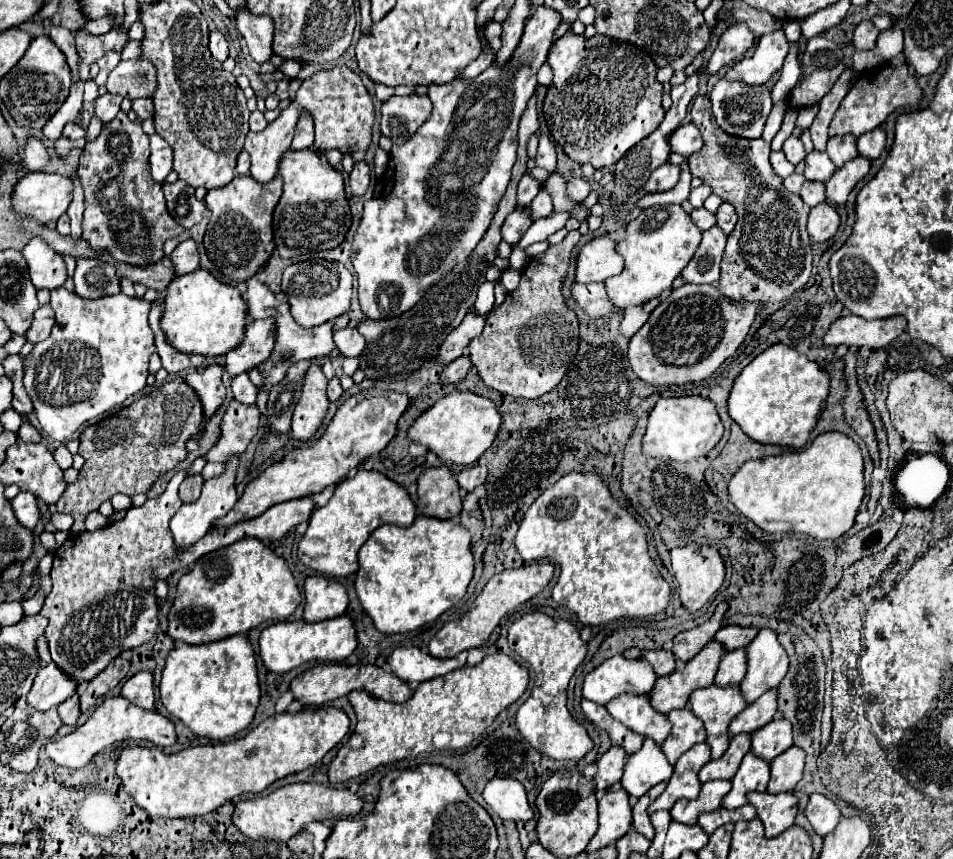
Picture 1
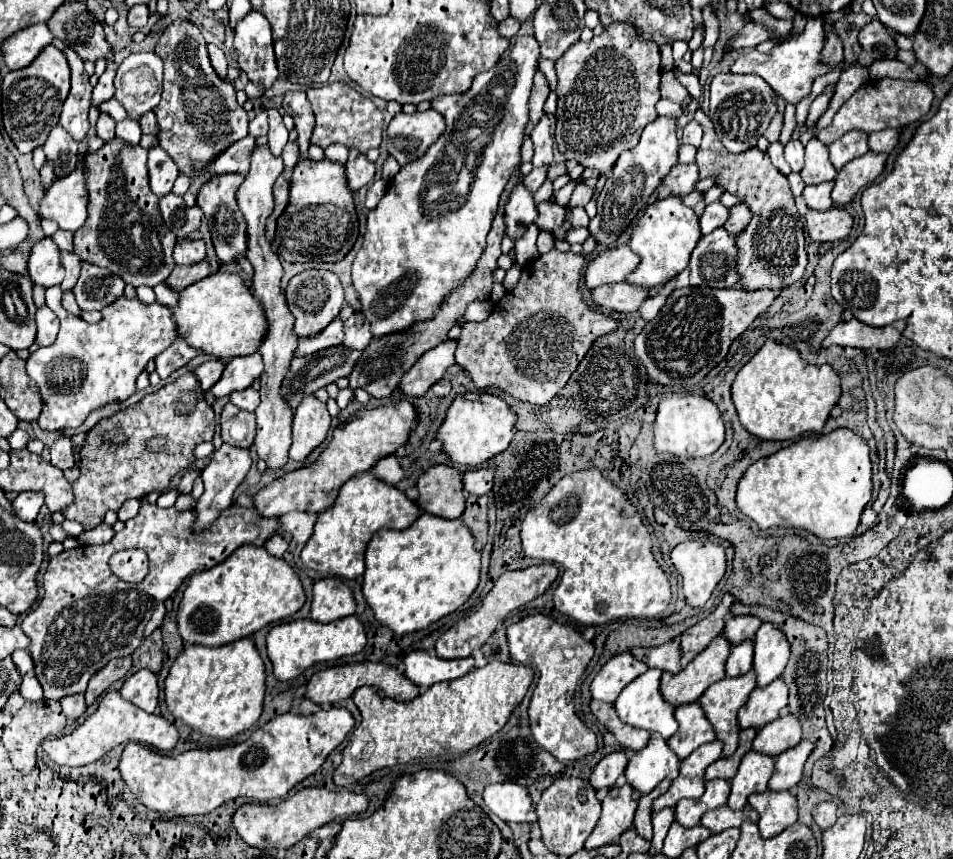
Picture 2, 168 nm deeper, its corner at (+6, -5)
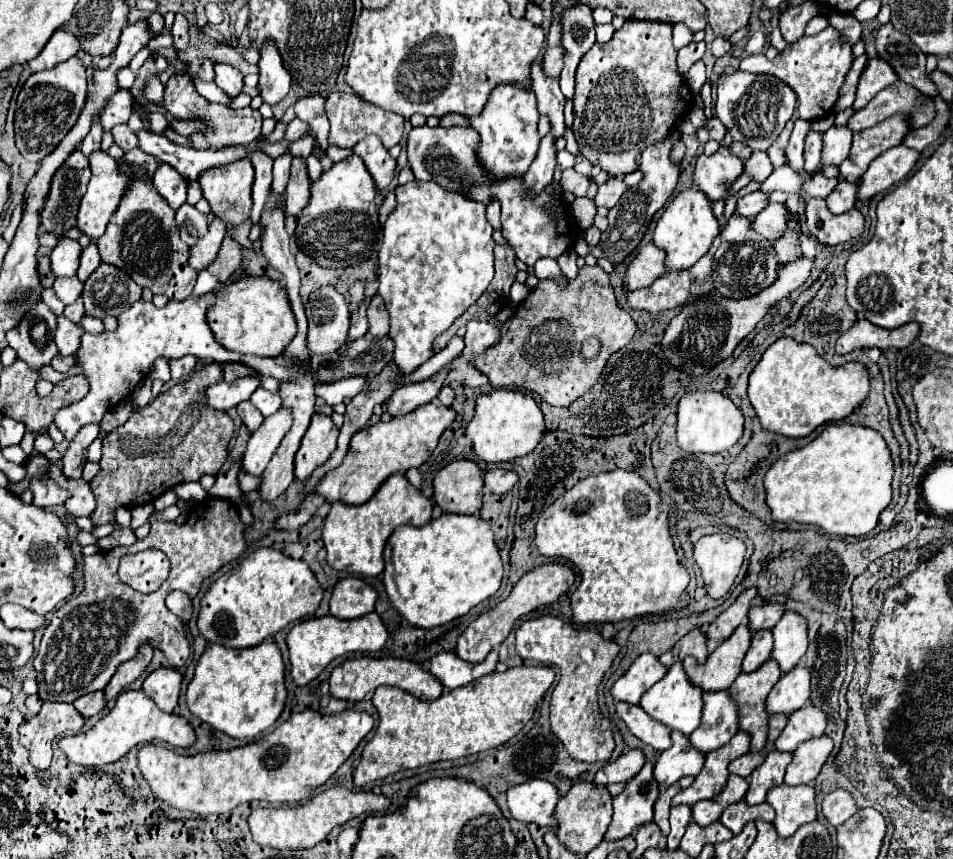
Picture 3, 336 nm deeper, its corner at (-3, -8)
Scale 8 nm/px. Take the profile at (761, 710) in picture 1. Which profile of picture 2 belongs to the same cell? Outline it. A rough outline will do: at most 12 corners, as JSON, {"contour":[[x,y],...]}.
{"contour":[[776,678],[756,688],[738,712],[742,728],[762,728],[788,704]]}

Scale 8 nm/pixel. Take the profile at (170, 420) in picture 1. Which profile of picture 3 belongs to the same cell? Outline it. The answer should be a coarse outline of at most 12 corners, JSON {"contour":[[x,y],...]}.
{"contour":[[207,363],[103,437],[93,525],[217,475],[233,421]]}

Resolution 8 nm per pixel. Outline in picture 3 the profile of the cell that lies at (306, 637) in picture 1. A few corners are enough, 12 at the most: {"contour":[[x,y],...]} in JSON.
{"contour":[[377,613],[307,619],[287,635],[291,679],[313,681],[345,653],[387,641]]}

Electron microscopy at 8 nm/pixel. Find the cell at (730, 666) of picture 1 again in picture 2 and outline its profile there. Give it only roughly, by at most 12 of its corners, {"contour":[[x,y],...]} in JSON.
{"contour":[[754,642],[732,646],[726,676],[750,672]]}

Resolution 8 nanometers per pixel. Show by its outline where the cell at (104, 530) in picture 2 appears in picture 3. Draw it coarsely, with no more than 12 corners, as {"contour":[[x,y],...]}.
{"contour":[[117,527],[111,535],[99,539],[99,549],[133,545],[133,529]]}

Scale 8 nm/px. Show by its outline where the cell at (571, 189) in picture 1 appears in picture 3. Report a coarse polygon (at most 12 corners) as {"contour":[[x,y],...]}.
{"contour":[[619,177],[599,187],[593,203],[613,207],[627,191]]}

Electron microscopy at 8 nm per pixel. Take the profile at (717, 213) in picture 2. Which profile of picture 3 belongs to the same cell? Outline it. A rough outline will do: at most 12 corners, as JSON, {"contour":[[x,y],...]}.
{"contour":[[747,193],[737,199],[735,215],[753,219],[767,207],[765,193]]}

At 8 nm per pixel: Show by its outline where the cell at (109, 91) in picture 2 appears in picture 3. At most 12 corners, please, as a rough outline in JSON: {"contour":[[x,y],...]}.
{"contour":[[119,89],[101,111],[105,131],[127,123],[133,95]]}

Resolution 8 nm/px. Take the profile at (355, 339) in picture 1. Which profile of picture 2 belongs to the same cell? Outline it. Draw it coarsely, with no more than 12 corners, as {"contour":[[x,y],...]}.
{"contour":[[362,312],[344,322],[344,346],[364,350],[372,338]]}

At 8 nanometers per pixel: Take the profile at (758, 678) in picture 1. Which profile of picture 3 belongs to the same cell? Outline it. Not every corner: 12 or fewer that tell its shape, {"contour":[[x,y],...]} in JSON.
{"contour":[[787,611],[773,627],[773,651],[781,673],[807,651],[807,621]]}

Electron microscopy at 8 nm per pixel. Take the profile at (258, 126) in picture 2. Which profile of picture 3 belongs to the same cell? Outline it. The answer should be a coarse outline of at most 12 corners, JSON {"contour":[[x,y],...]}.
{"contour":[[298,118],[287,123],[284,140],[295,142],[309,133]]}

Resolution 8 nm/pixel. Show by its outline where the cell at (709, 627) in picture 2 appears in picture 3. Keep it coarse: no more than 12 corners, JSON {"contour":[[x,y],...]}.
{"contour":[[755,589],[743,591],[707,627],[709,641],[725,641],[747,621]]}

